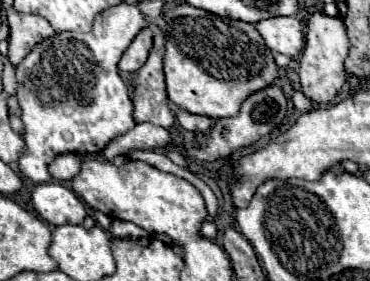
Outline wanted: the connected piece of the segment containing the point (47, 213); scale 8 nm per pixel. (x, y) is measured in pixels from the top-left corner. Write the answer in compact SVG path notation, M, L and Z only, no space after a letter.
M57 181L37 185L31 193L31 203L39 217L51 225L81 225L87 215L83 201Z

